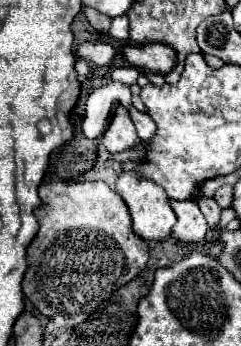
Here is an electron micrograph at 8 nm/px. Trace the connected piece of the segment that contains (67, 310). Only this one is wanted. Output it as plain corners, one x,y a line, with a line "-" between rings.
51,181
51,183
41,183
39,197
41,197
41,207
37,207
35,217
39,219
41,227
39,227
39,233
35,235
35,239
31,241
31,245
27,247
27,271
25,271
25,277
23,277
23,293
31,301
31,305
35,307
35,311
41,313
41,315
45,315
47,319
51,319
57,329
73,329
73,327
81,325
117,289
121,289
123,285
127,285
131,279
135,279
139,275
139,271
147,265
149,247
147,247
147,243
143,239
139,239
133,233
133,229
131,229
131,215
127,211
125,201
105,181

